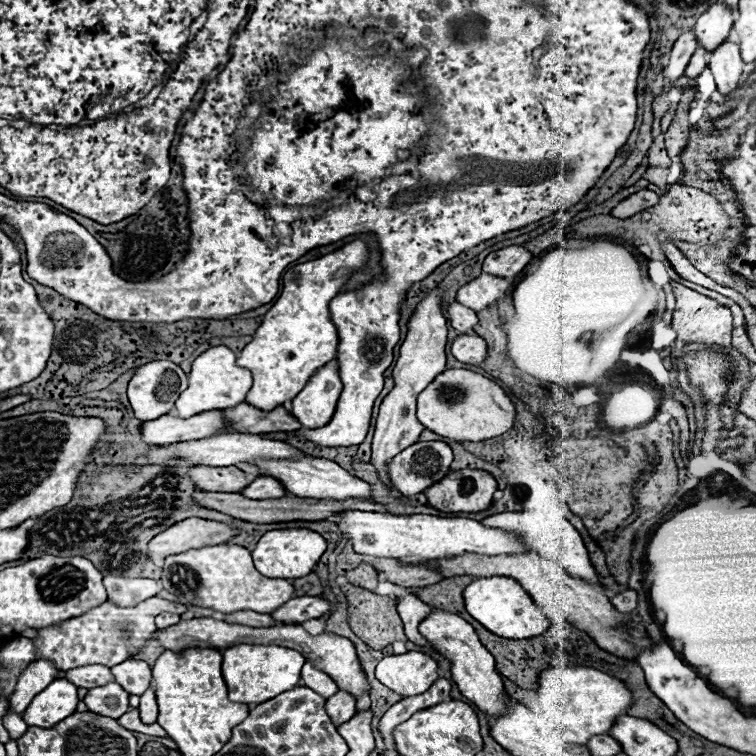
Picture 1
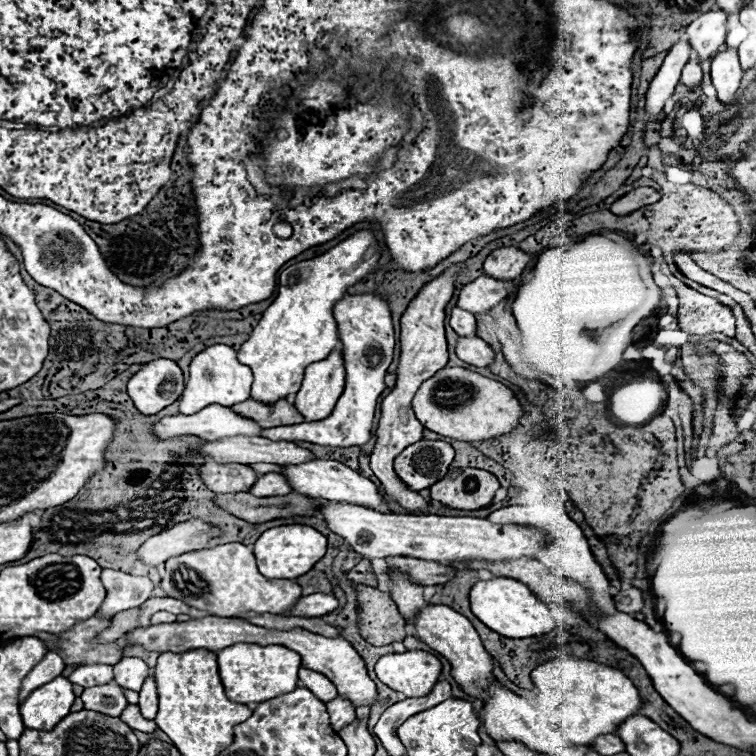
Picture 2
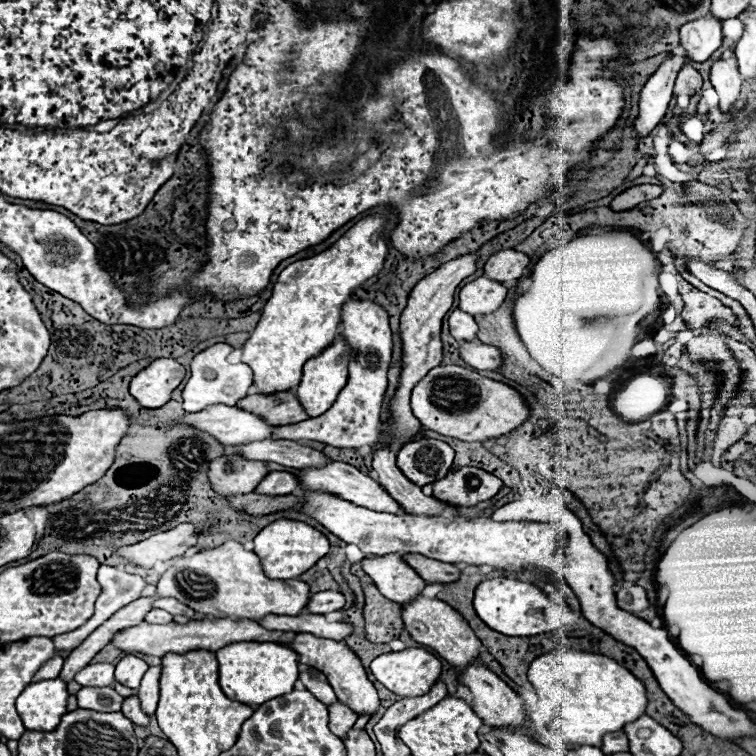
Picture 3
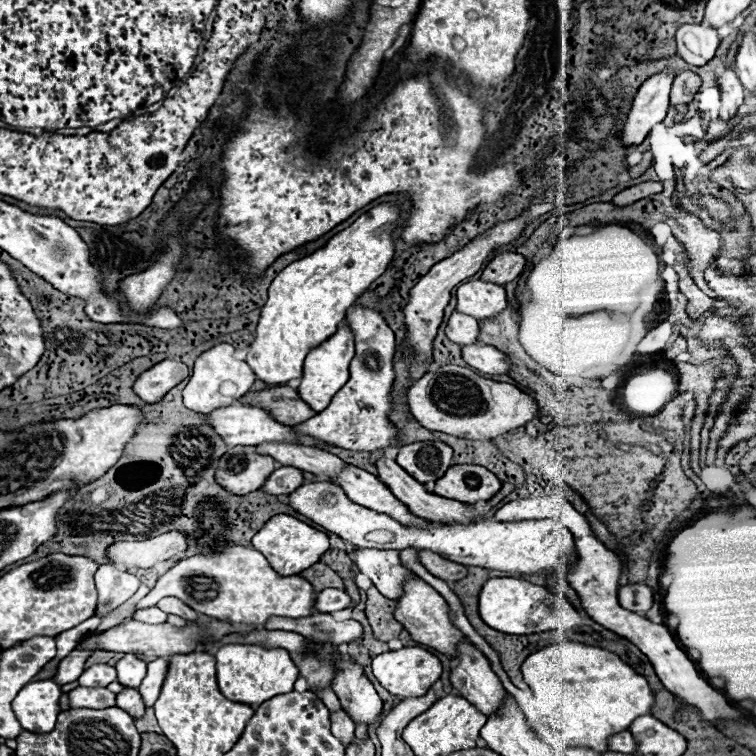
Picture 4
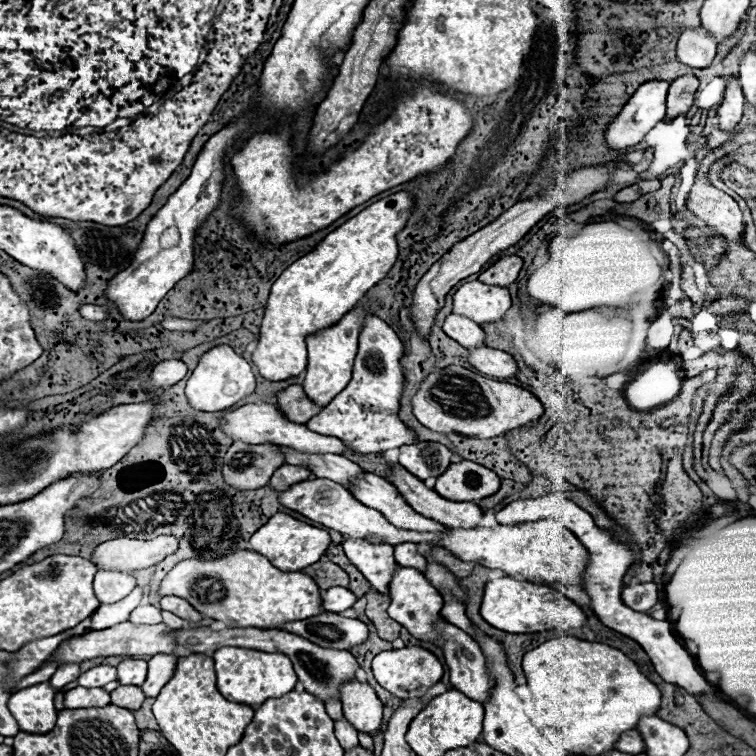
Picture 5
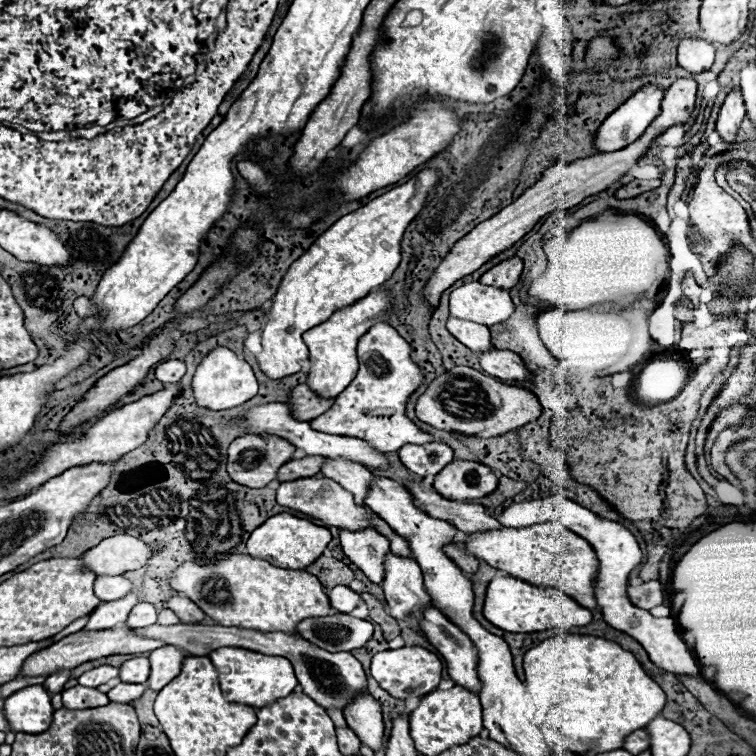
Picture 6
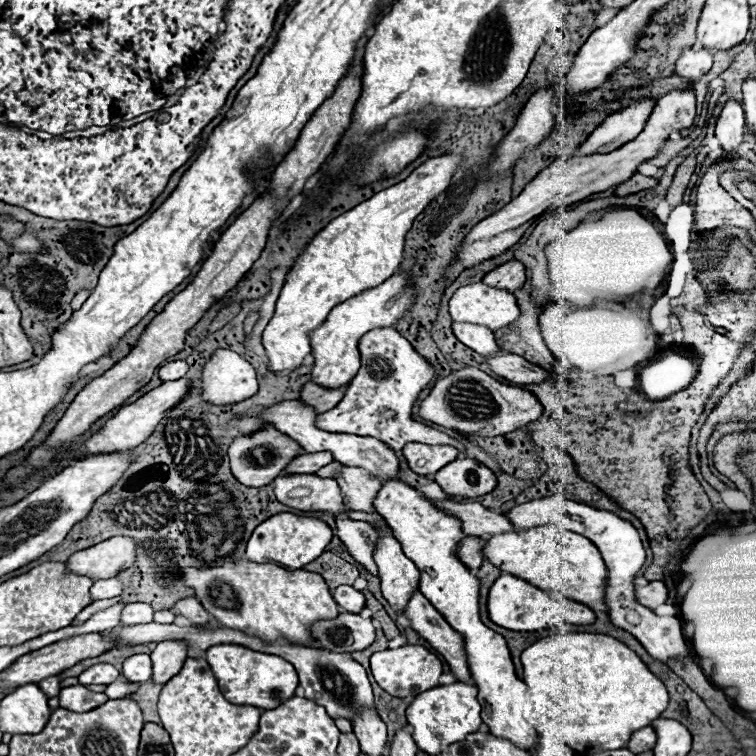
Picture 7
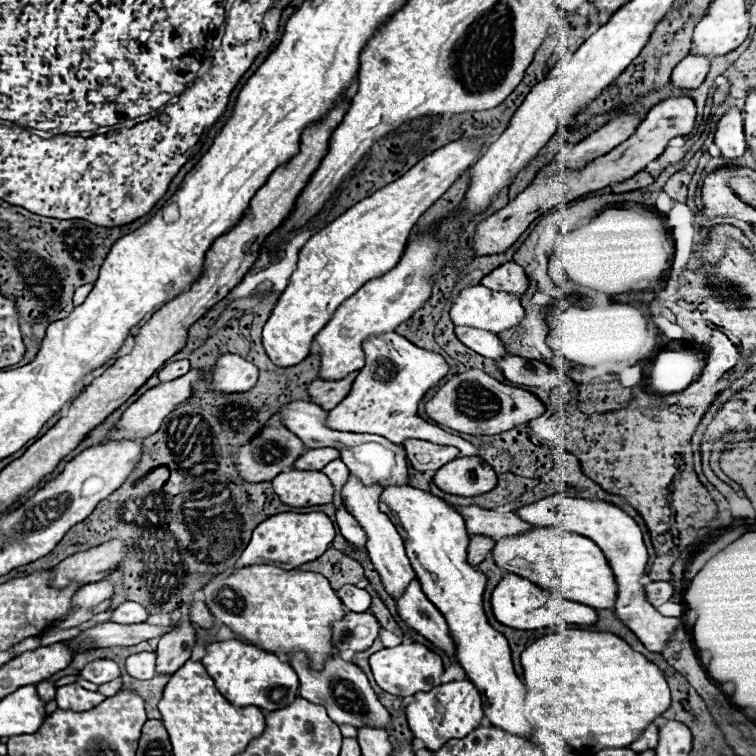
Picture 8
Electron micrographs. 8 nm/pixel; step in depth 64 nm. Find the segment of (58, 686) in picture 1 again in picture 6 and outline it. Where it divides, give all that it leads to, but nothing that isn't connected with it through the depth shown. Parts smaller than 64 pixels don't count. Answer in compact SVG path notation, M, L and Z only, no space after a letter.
M26 686L4 702L6 718L14 732L46 732L52 724L52 694L42 686Z

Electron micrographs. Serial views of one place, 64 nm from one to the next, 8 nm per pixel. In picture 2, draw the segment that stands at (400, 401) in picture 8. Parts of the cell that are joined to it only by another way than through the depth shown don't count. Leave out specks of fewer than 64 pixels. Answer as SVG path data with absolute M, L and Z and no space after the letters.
M374 292L358 294L358 296L346 294L334 304L334 318L338 322L338 336L342 342L346 386L332 414L320 422L302 422L288 428L286 426L268 428L262 432L264 438L304 440L304 442L314 442L320 446L336 446L336 448L362 446L370 440L376 402L384 390L384 374L392 362L392 352L394 352L394 342L396 342L392 312L390 312L388 302Z

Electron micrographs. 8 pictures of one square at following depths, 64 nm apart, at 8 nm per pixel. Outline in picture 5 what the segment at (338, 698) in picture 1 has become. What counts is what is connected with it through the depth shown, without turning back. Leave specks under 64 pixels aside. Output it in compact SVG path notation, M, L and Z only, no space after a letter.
M340 718L334 722L334 734L344 750L350 750L352 746L358 744L358 730L346 718Z

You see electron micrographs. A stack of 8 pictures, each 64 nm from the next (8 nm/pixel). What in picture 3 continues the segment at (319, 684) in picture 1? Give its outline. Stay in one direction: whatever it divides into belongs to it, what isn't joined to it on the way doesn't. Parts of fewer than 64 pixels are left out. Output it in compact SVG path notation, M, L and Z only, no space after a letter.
M306 670L300 672L300 680L304 682L306 690L310 690L320 702L330 704L330 702L336 702L336 700L338 700L336 694L334 694L334 690L332 690L332 686L328 684L328 680L324 680L324 678L320 678L320 676L314 676L314 674L306 672Z

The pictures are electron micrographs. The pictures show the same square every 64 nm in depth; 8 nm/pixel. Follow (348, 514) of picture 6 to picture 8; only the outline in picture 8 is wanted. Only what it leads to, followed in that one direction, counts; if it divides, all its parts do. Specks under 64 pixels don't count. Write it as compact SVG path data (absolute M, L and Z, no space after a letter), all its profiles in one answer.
M288 470L272 480L274 492L288 506L308 508L334 502L334 484L322 472Z

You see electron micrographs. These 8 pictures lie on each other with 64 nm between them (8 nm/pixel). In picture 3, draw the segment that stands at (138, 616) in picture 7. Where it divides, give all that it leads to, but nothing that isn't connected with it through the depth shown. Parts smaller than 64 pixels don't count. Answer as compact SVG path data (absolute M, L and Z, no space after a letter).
M154 608L154 610L150 610L148 614L146 614L146 618L144 618L146 622L150 622L150 624L168 624L168 622L172 622L172 614L168 614L168 612L164 612L164 610L158 610L158 608Z

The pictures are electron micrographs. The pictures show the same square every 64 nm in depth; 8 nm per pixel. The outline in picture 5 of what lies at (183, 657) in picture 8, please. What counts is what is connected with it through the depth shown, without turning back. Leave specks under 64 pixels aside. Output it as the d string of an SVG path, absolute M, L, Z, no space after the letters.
M156 654L148 660L148 678L140 686L146 698L156 698L162 686L172 678L176 668L176 654Z

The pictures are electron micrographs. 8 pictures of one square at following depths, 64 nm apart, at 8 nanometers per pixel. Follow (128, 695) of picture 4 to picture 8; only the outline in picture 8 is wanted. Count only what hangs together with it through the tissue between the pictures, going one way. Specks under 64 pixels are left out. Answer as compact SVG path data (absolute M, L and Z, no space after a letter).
M116 678L114 682L102 684L102 686L98 688L98 692L100 692L100 694L104 694L106 698L112 698L112 694L118 694L122 688L124 688L124 684L122 684L122 678Z

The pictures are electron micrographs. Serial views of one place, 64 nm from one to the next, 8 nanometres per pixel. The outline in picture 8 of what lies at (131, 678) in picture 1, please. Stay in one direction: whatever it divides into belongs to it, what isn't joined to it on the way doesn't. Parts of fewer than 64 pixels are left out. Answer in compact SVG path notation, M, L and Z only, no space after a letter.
M140 652L126 658L126 672L136 680L150 680L156 676L156 660L154 652Z

